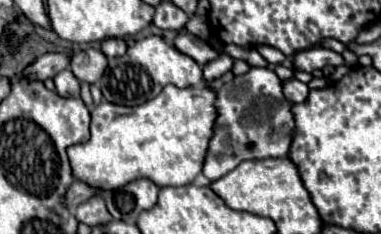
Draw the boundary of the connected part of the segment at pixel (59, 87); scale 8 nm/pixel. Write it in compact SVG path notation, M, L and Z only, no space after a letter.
M63 70L55 76L55 90L65 98L79 98L79 80L71 70Z

